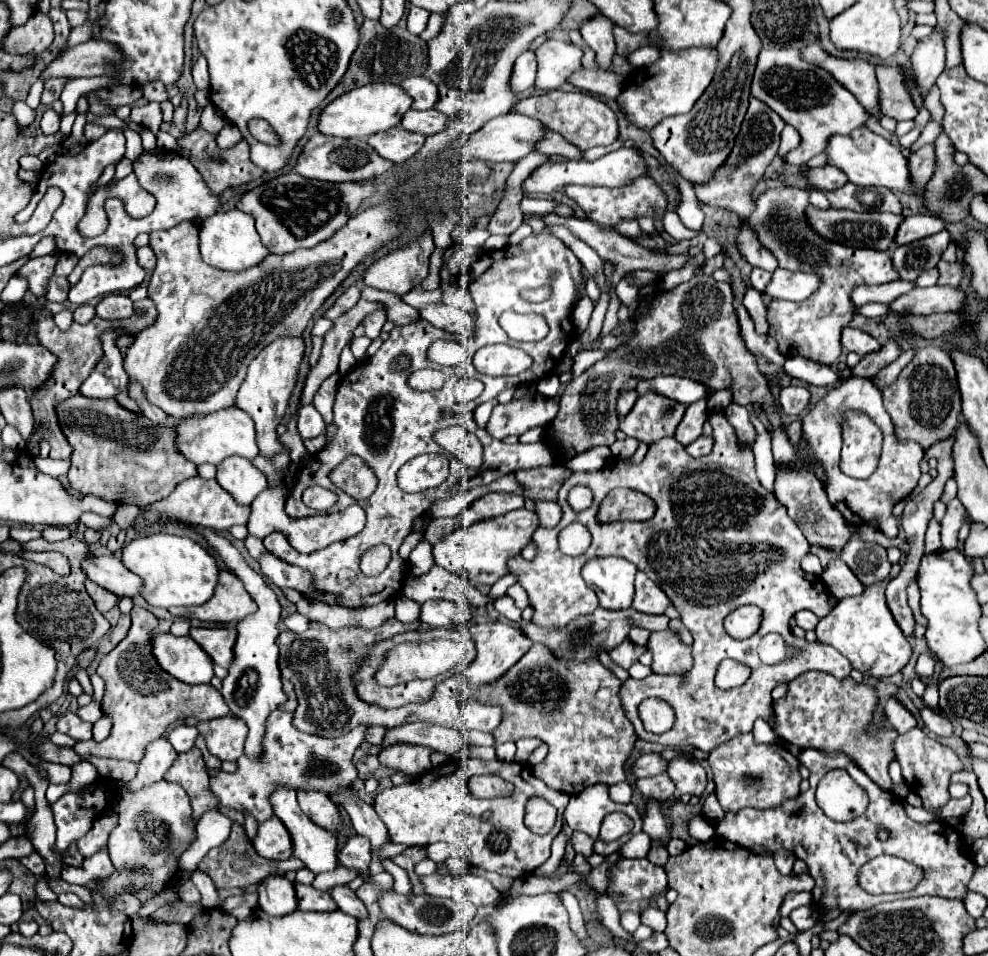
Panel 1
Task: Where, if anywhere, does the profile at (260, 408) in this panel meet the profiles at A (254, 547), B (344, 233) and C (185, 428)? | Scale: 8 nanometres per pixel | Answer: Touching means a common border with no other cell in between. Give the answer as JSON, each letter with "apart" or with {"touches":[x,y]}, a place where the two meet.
{"A":"apart","B":{"touches":[255,357]},"C":{"touches":[253,424]}}

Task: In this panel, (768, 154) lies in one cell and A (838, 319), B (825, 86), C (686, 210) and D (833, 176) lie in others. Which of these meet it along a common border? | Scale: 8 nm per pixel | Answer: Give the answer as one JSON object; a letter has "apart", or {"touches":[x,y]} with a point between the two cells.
{"A":{"touches":[751,211]},"B":{"touches":[770,108]},"C":{"touches":[695,193]},"D":"apart"}

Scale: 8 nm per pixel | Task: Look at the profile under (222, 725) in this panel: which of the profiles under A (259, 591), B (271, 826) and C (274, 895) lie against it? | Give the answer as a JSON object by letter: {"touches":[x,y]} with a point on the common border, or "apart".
{"A":{"touches":[246,727]},"B":"apart","C":"apart"}

